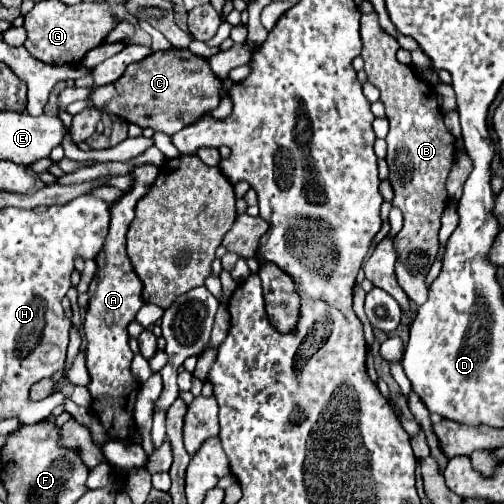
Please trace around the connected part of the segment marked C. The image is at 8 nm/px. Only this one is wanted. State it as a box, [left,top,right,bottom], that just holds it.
[90,48,220,136]

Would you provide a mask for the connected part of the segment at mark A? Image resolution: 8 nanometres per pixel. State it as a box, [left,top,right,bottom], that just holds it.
[84,166,158,442]

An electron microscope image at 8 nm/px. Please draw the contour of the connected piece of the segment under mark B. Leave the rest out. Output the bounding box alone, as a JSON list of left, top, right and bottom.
[360,14,454,306]

